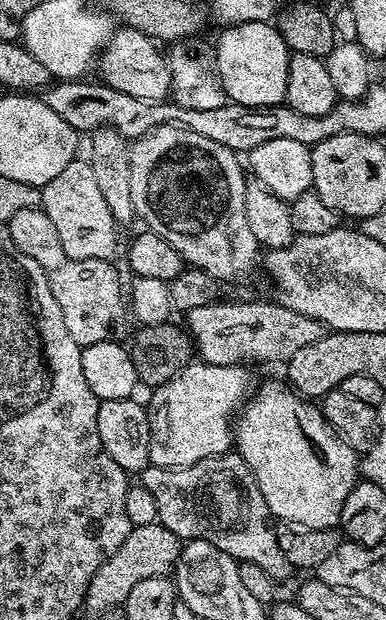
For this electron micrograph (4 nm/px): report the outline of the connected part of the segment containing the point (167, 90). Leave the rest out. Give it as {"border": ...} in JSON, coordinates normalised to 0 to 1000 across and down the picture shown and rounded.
{"border":[[[311,44],[282,60],[254,92],[256,129],[370,163],[422,165],[446,148],[446,123],[433,90],[412,85],[407,68],[368,50]]]}

